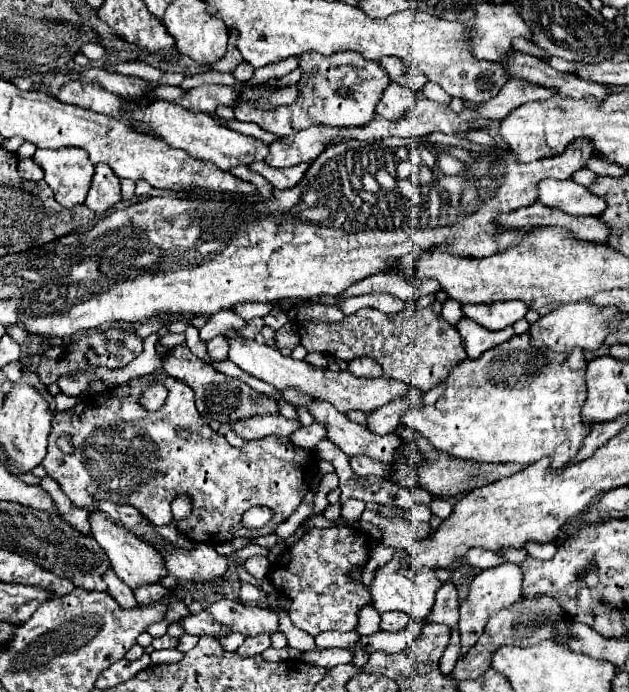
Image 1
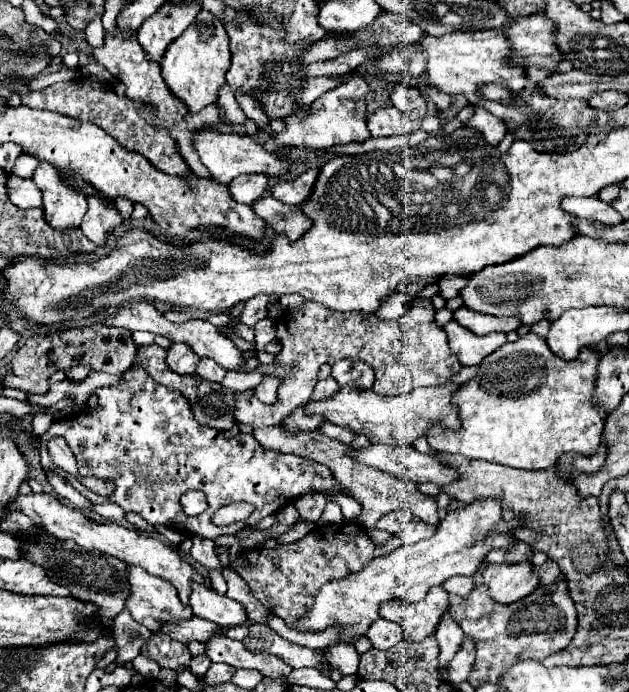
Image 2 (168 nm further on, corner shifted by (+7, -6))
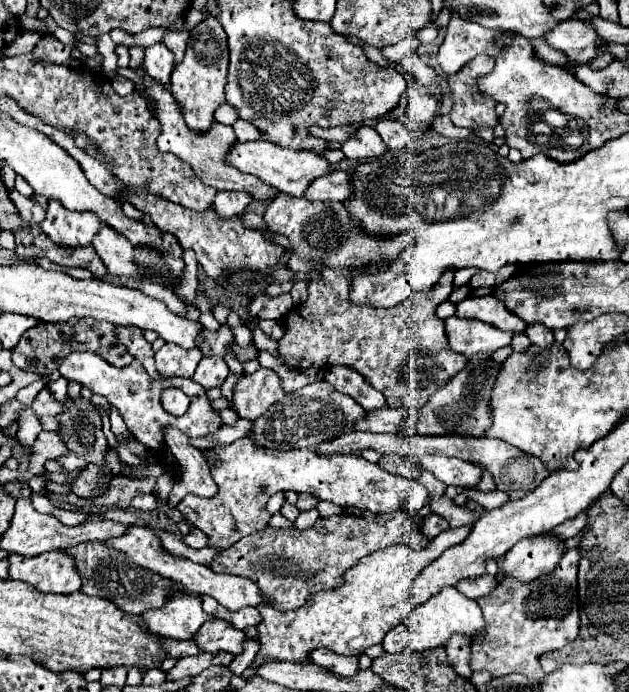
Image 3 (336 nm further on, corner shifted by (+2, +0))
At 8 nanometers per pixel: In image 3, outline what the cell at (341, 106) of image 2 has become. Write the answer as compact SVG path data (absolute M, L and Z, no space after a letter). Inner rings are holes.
M356 126L356 132L346 142L342 142L340 150L344 152L346 158L366 160L384 154L386 144L372 126Z

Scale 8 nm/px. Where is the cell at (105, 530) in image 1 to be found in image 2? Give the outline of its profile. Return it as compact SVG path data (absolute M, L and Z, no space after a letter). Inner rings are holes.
M129 566L129 584L131 596L125 606L151 632L161 632L163 624L191 618L191 606L181 604L167 580L151 576L139 566Z

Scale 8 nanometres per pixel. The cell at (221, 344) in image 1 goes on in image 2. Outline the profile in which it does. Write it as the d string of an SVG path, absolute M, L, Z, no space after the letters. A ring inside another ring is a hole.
M201 358L199 366L197 366L197 376L209 380L209 382L221 382L225 378L227 370L219 368L219 364L215 364L215 360L211 358Z

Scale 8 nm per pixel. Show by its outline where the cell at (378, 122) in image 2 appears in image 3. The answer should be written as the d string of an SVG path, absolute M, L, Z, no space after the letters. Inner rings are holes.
M384 118L376 124L376 132L382 136L384 144L390 148L390 150L400 150L404 148L410 140L412 140L412 134L410 130L404 126L404 122L400 120L390 120L390 118Z

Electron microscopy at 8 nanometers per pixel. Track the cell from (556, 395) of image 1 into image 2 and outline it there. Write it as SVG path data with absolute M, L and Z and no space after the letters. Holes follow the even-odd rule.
M529 332L517 342L507 342L487 356L479 374L455 392L461 430L445 432L431 428L427 442L439 452L463 454L471 460L491 460L521 470L553 468L561 454L595 454L599 448L603 420L607 412L591 404L595 392L595 372L599 350L583 348L577 360L561 360L549 348L545 338Z

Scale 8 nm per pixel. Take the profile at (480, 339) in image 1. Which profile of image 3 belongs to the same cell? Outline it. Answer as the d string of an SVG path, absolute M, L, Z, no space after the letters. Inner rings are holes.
M452 316L444 320L444 324L450 346L466 358L472 358L476 354L494 354L498 348L508 346L512 340L512 334L496 330L494 326L488 326L480 320Z

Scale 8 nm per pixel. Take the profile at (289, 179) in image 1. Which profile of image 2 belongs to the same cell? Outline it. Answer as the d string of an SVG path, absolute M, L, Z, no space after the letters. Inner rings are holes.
M313 168L313 170L307 170L303 176L291 180L291 182L281 180L273 188L273 196L279 198L281 202L289 204L289 206L303 206L313 192L317 176L319 176L319 170Z

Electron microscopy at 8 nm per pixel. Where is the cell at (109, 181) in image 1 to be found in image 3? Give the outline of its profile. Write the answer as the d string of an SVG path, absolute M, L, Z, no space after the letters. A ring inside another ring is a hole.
M102 224L92 240L98 256L106 264L110 274L116 276L138 276L134 258L132 258L132 244L126 236L118 234L112 226Z

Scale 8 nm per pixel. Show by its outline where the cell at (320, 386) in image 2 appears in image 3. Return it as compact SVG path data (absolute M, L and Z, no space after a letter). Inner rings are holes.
M318 380L292 394L286 394L276 406L270 406L268 414L254 422L252 436L260 446L272 446L276 450L292 448L314 448L324 440L334 440L340 434L352 432L354 422L364 416L364 408L348 394L338 392L330 382Z

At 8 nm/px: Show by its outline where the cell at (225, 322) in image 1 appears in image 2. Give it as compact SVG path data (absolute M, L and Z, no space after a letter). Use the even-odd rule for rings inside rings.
M171 344L167 350L167 368L175 374L193 374L199 364L199 356L193 354L185 344Z

